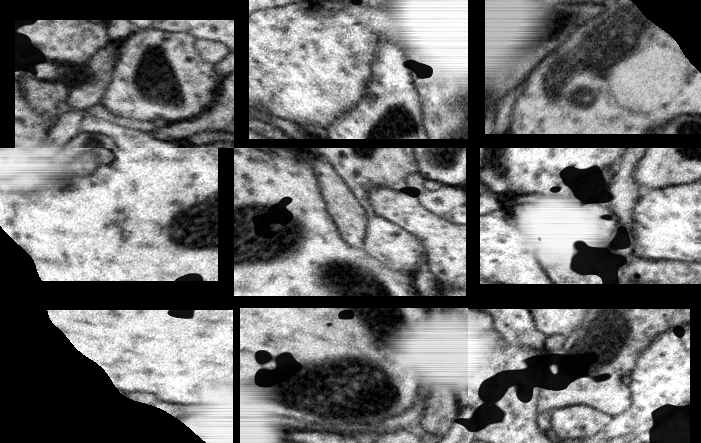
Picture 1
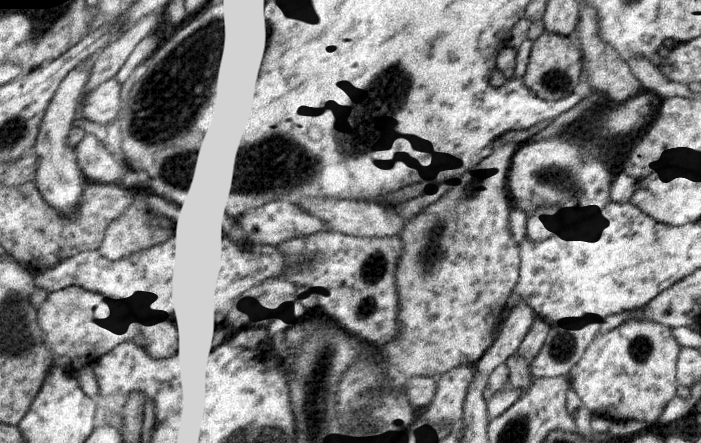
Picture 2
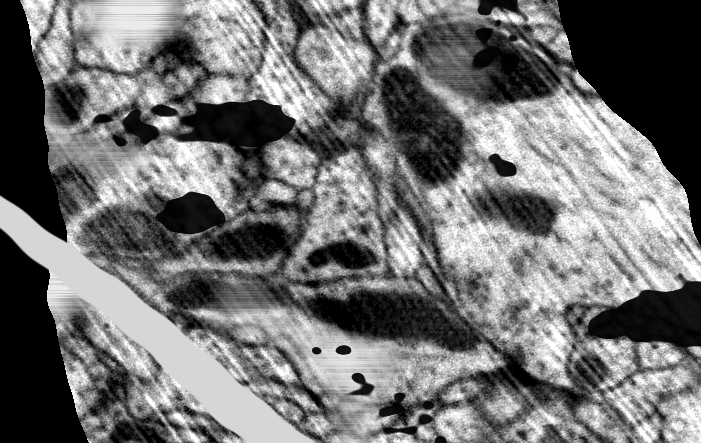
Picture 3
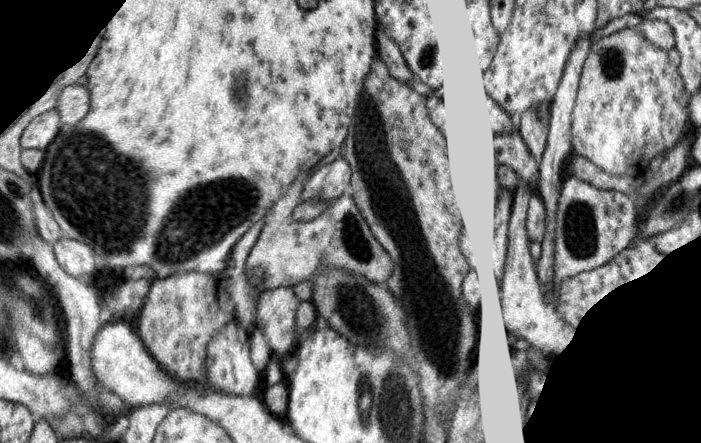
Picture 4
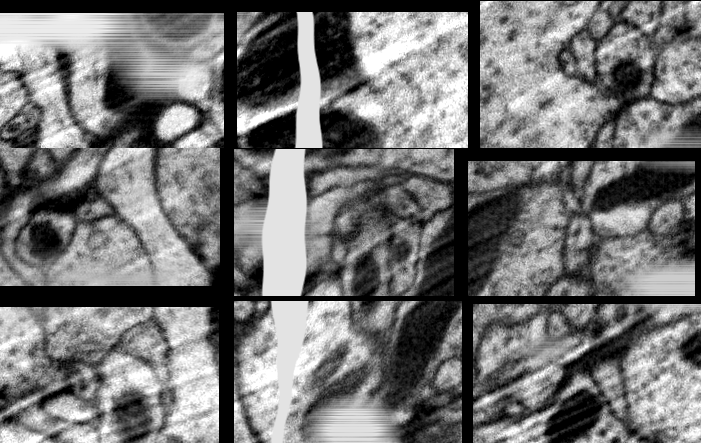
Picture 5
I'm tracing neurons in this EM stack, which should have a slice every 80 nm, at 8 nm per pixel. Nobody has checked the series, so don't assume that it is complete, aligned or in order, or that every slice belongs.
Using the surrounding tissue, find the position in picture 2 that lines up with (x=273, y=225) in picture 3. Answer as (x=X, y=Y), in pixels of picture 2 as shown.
(x=312, y=331)

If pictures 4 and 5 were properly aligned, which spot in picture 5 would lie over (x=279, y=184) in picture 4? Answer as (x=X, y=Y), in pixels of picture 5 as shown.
(x=385, y=159)

